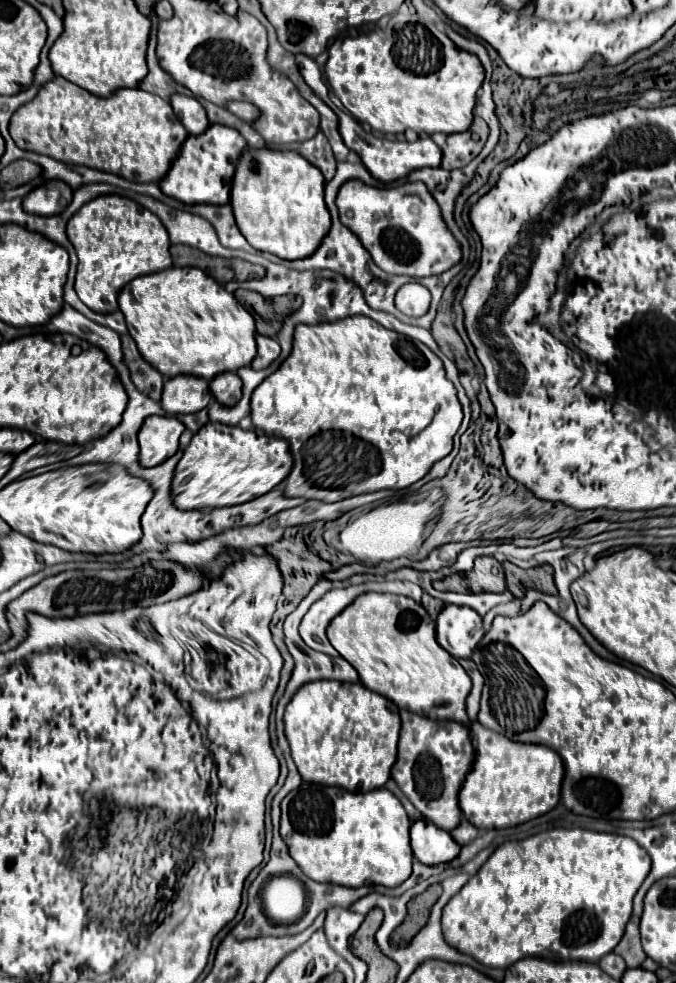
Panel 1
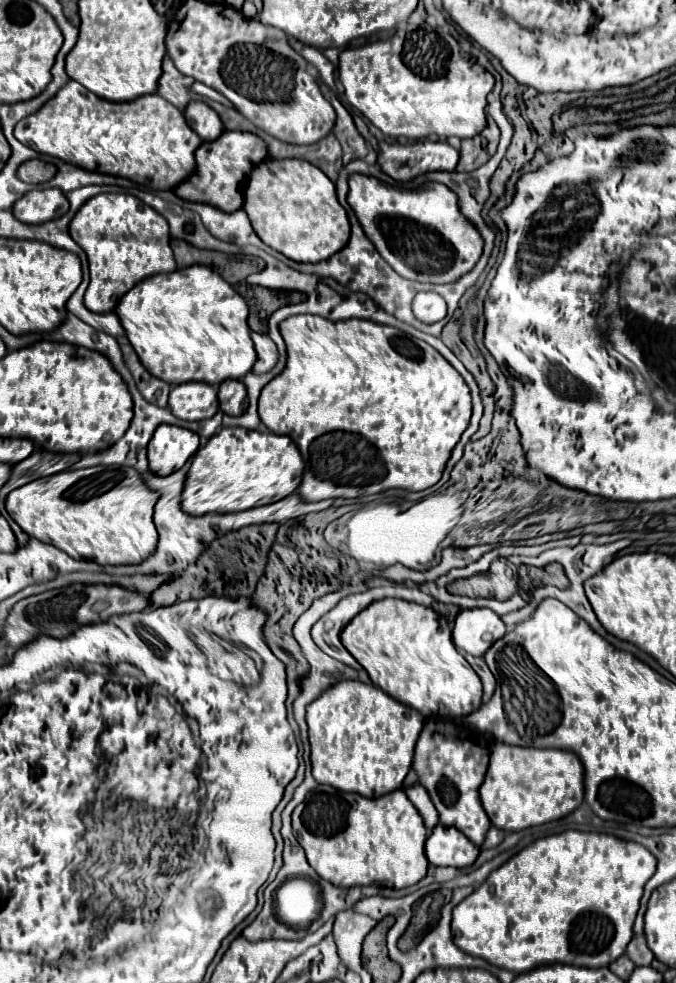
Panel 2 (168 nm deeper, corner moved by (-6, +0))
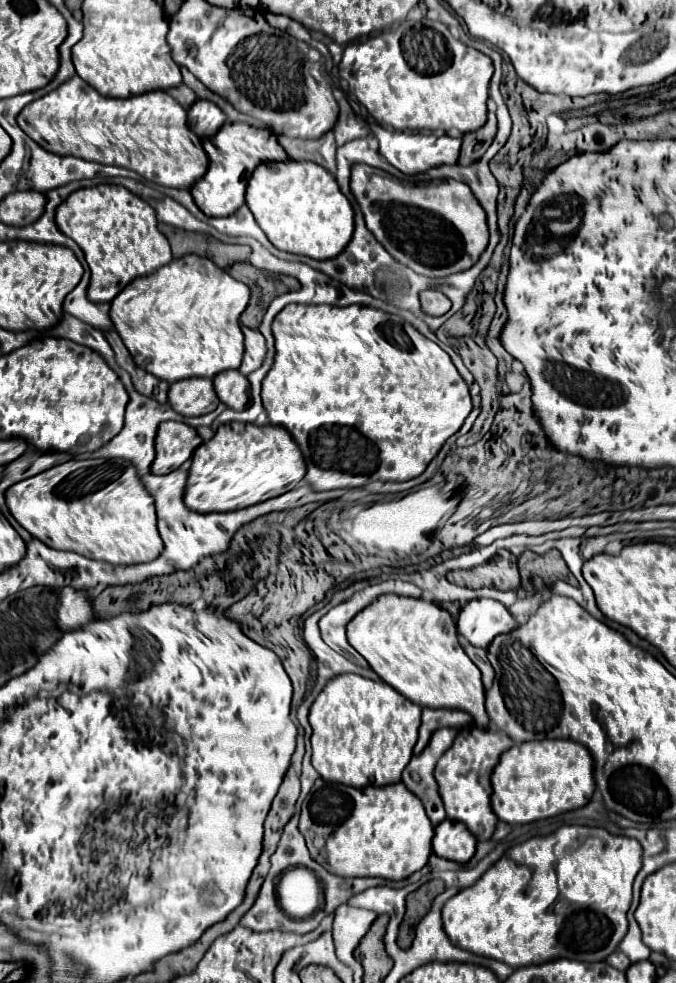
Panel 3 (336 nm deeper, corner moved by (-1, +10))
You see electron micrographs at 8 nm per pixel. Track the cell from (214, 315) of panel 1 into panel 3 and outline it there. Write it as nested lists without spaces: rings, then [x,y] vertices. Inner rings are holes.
[[[187,254],[171,260],[167,266],[155,270],[149,276],[139,276],[115,300],[111,300],[111,320],[119,332],[123,344],[131,352],[137,366],[143,366],[153,376],[175,382],[183,378],[203,376],[213,378],[215,374],[231,368],[239,368],[243,360],[243,332],[239,316],[249,300],[249,288],[243,282],[233,280],[225,270],[215,266],[213,260]]]

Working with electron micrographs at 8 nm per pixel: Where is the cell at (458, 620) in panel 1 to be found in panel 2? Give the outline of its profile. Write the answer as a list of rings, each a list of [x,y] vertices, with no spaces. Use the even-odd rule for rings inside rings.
[[[472,608],[456,616],[452,640],[460,652],[482,656],[504,634],[504,622],[496,612],[490,608]]]

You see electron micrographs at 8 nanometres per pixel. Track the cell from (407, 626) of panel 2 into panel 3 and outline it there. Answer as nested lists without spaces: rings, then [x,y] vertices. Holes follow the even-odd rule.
[[[383,594],[367,608],[363,608],[349,624],[347,624],[347,640],[349,644],[369,662],[373,672],[401,692],[405,698],[411,698],[419,706],[429,708],[457,708],[465,710],[473,716],[477,727],[488,729],[489,718],[485,712],[485,698],[483,698],[483,684],[479,668],[469,660],[461,644],[455,636],[455,624],[447,610],[433,602],[425,602],[423,598],[409,598],[397,594]]]

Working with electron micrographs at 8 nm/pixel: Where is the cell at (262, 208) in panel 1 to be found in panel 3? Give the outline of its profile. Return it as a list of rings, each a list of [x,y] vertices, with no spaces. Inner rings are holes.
[[[307,160],[263,162],[255,168],[245,190],[245,204],[275,248],[317,260],[339,254],[353,232],[353,208],[341,194],[333,174]]]

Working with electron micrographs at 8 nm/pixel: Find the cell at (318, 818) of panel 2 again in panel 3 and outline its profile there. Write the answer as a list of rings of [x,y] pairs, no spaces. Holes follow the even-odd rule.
[[[319,778],[301,804],[299,832],[305,836],[311,858],[335,876],[379,876],[387,880],[403,880],[425,866],[431,854],[433,824],[429,822],[419,798],[411,794],[403,782],[387,784],[383,788],[353,788],[345,784],[325,782],[323,778]]]

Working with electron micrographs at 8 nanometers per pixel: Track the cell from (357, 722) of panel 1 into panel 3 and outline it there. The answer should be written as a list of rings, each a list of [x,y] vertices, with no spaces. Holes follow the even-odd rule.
[[[339,674],[327,682],[327,686],[311,704],[309,724],[313,728],[311,764],[323,780],[351,784],[355,788],[383,786],[399,780],[403,768],[411,760],[411,752],[421,726],[421,706],[401,696],[395,688],[391,688],[385,682],[375,682],[357,674]]]

